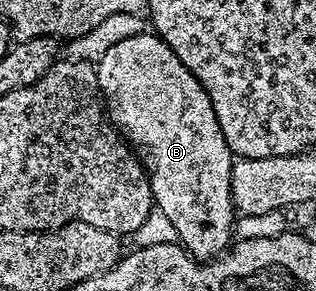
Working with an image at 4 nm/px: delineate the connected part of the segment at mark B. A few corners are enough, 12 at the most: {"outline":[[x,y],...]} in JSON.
{"outline":[[152,32],[95,63],[108,117],[197,260],[229,249],[210,96]]}

